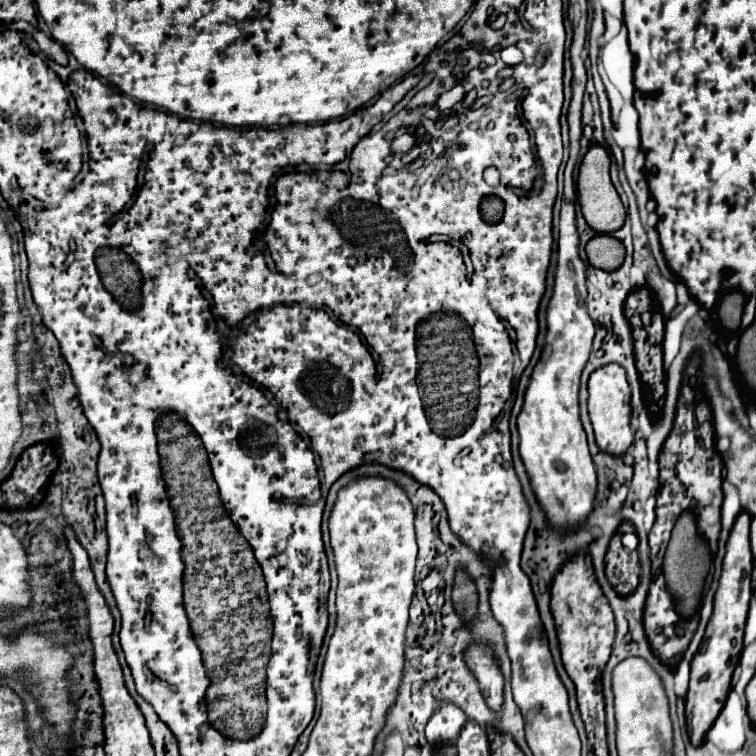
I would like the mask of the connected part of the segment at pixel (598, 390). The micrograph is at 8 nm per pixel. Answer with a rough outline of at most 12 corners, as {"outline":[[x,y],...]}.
{"outline":[[621,365],[589,377],[595,441],[609,455],[633,445],[631,389]]}

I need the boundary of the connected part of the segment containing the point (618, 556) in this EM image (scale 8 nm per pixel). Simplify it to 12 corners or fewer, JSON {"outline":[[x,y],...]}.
{"outline":[[609,543],[605,575],[621,595],[639,585],[641,565],[637,551]]}

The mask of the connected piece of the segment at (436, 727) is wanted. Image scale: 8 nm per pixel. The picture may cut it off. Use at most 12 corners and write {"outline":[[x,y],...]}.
{"outline":[[441,705],[427,723],[431,747],[455,743],[467,717]]}

